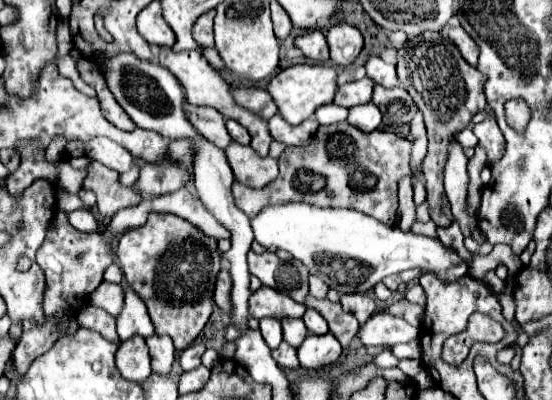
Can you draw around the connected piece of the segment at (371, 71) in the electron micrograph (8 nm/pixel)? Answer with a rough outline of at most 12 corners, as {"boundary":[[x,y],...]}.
{"boundary":[[373,56],[365,64],[367,76],[385,88],[397,84],[395,66]]}

